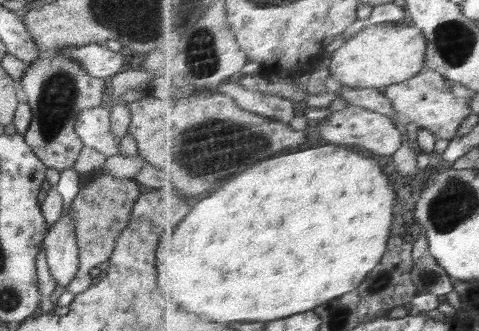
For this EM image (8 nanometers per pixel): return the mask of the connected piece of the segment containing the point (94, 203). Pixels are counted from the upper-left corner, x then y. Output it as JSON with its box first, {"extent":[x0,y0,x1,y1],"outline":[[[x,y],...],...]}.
{"extent":[66,172,142,296],"outline":[[[109,172],[98,173],[94,179],[81,185],[80,192],[71,202],[69,210],[78,244],[79,267],[76,276],[66,288],[68,292],[75,296],[80,295],[92,285],[90,270],[110,259],[116,247],[116,239],[128,225],[135,200],[141,195],[142,189],[134,179],[115,178]]]}

